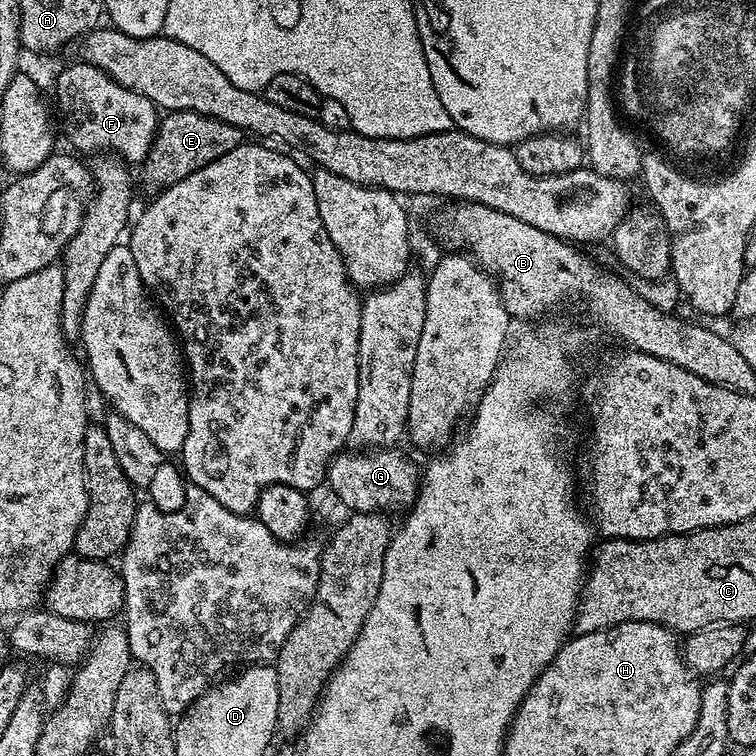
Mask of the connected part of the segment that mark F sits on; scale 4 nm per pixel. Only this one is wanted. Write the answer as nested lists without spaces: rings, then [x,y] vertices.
[[[77,62],[64,68],[56,76],[56,100],[60,103],[60,116],[64,119],[64,132],[68,140],[77,148],[75,151],[96,152],[92,154],[115,154],[129,165],[143,165],[148,151],[156,140],[158,109],[142,94],[114,82],[107,72],[98,70],[93,64]]]

